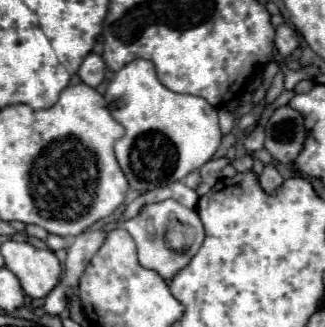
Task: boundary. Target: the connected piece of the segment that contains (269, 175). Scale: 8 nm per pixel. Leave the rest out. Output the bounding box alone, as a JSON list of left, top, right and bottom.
[259,164,283,192]

